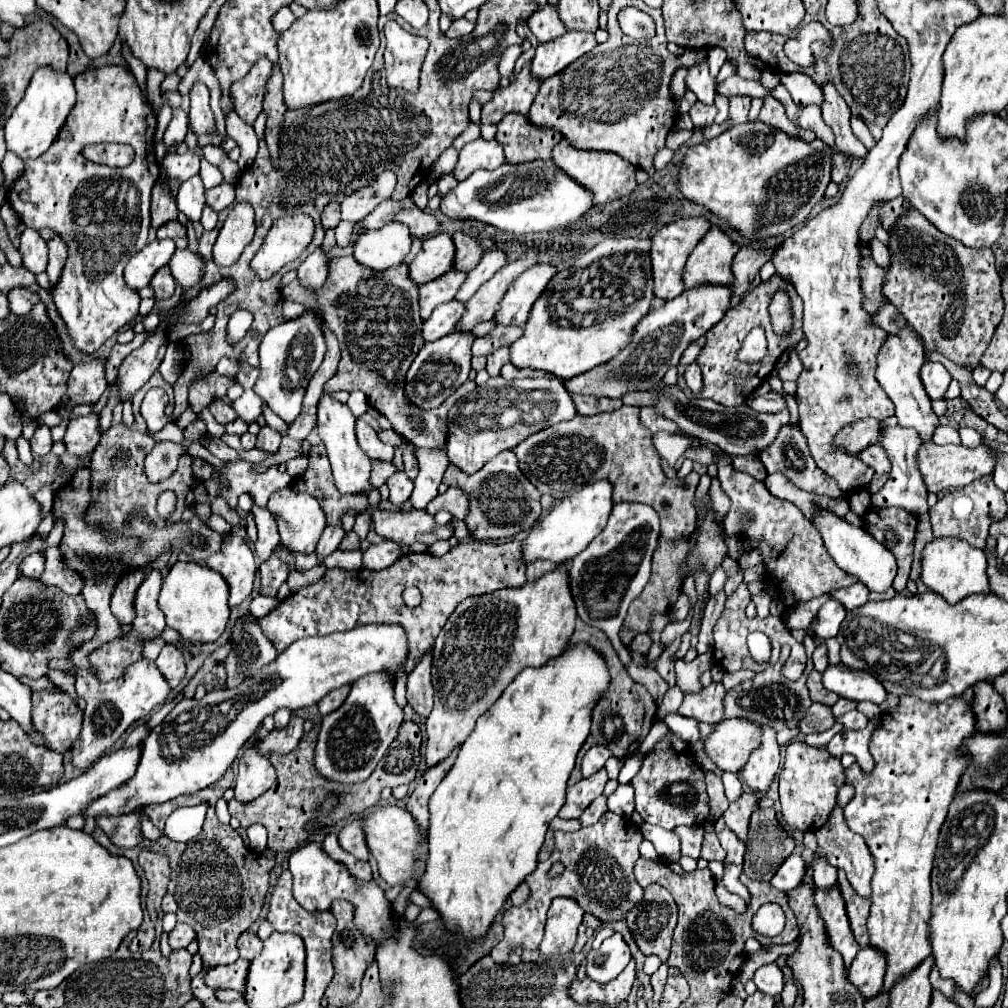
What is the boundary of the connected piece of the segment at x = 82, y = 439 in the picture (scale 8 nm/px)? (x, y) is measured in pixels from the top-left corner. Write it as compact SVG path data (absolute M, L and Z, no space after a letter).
M95 414L73 418L69 422L65 438L63 438L67 452L77 454L77 456L87 456L89 452L93 452L95 446L99 444L97 426L99 426L99 416L95 416Z

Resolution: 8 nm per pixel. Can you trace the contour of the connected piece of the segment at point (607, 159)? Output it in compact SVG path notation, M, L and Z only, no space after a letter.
M561 140L551 154L553 164L567 174L571 180L575 180L577 184L581 184L583 188L587 188L589 192L593 192L593 206L597 204L605 204L605 202L613 202L621 196L627 196L635 190L637 182L635 182L635 166L629 166L629 162L625 162L623 158L617 158L617 154L609 152L585 152L585 150L573 150L569 146L569 142Z

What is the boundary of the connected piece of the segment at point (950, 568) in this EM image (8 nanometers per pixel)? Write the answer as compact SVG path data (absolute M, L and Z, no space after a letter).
M933 538L921 552L921 580L923 584L941 594L949 604L959 602L965 596L989 592L987 586L987 558L985 552L979 548L969 546L961 538Z

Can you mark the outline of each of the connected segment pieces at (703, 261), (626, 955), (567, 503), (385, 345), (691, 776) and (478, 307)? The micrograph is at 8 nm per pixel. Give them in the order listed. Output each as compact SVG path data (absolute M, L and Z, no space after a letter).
M709 228L689 254L689 260L681 274L683 290L691 290L703 284L733 284L733 274L729 274L729 262L733 260L737 250L739 248L719 228Z
M613 934L611 938L603 940L603 944L599 946L599 950L591 950L587 954L587 978L605 984L611 982L613 978L617 978L625 966L631 960L631 952L629 946L625 944L621 934Z
M599 480L595 484L585 486L581 492L575 492L567 496L565 500L557 502L545 518L541 518L529 534L521 540L521 562L525 566L537 562L537 560L551 560L555 564L567 564L573 560L579 552L583 552L589 542L605 528L605 522L609 518L609 510L613 506L611 502L611 490L609 482Z
M345 256L345 258L333 258L329 262L329 276L325 280L325 284L319 290L307 290L297 278L287 284L283 288L283 296L287 300L293 302L301 302L307 308L317 310L327 326L335 332L335 336L339 338L339 346L341 346L341 362L337 368L337 374L325 384L325 392L333 394L339 390L345 392L355 392L361 390L367 396L367 402L381 412L393 426L395 432L399 436L403 436L407 442L411 442L413 446L421 446L421 448L439 448L445 446L445 426L447 426L447 412L449 408L463 398L465 394L469 394L475 388L475 382L467 380L449 400L445 400L439 408L433 410L417 410L413 406L409 406L409 402L405 402L405 394L403 394L403 376L405 370L409 370L413 358L417 356L419 348L423 346L421 342L421 326L423 320L419 316L419 302L417 302L417 286L413 286L413 282L409 282L407 276L407 266L401 264L397 268L389 268L389 270L381 270L375 272L367 266L361 266L353 256Z
M669 730L645 756L641 770L629 782L635 790L635 810L647 824L657 824L665 830L673 830L681 824L695 826L707 820L709 798L705 792L705 774L687 750L689 744L679 734Z
M529 250L519 260L503 266L491 280L487 280L475 292L475 296L465 302L465 312L455 326L455 332L471 332L473 326L477 326L479 322L491 320L493 310L497 310L497 302L501 302L509 284L517 278L517 274L521 274L521 270L527 270L537 264L537 254L537 250Z

